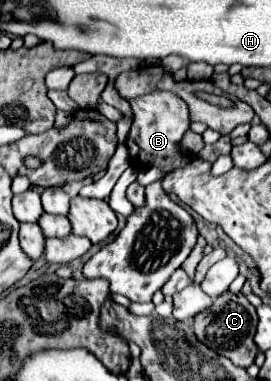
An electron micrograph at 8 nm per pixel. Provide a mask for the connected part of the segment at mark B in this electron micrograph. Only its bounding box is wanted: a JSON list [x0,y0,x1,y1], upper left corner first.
[126,91,190,176]

